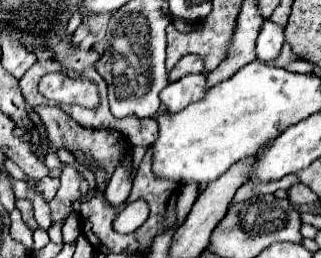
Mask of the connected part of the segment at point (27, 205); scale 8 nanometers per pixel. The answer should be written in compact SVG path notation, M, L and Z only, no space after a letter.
M17 200L17 208L21 210L25 224L27 224L31 230L35 230L35 228L37 228L37 224L35 224L35 218L33 218L33 206L31 206L31 202L25 202L25 200Z

